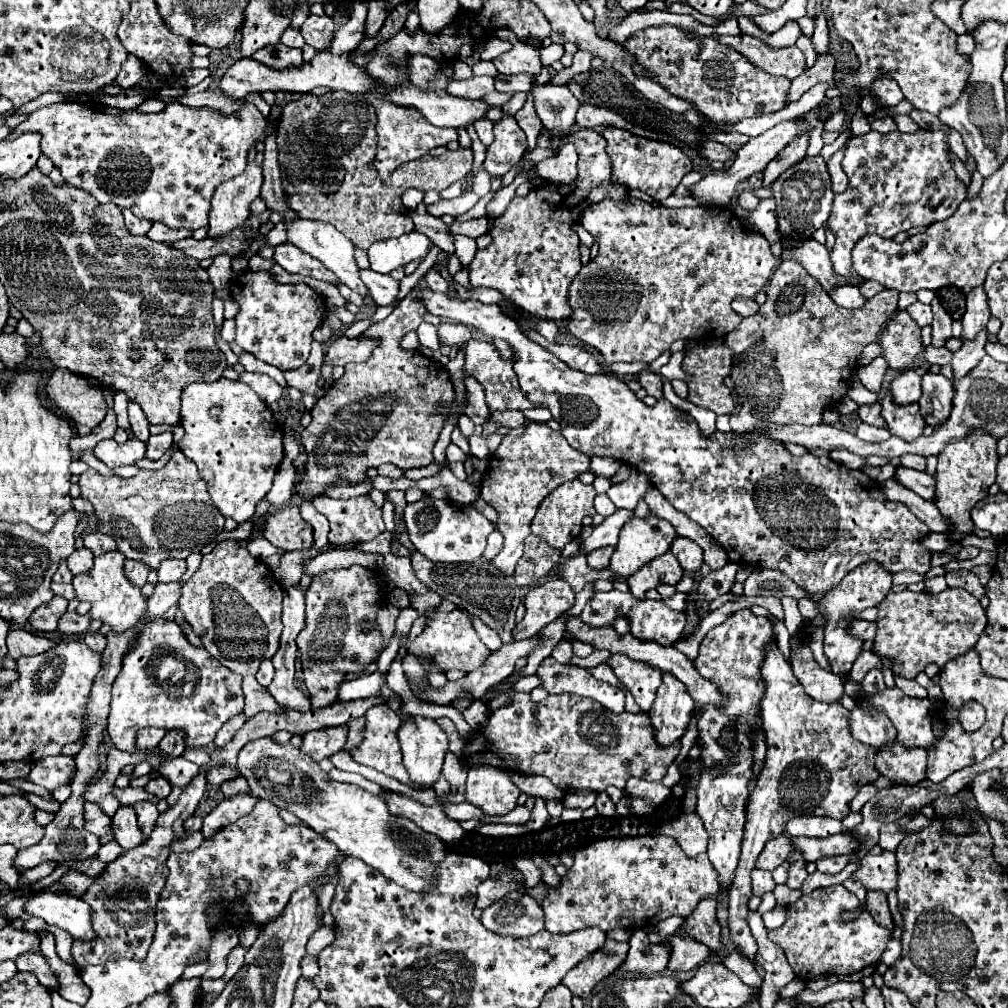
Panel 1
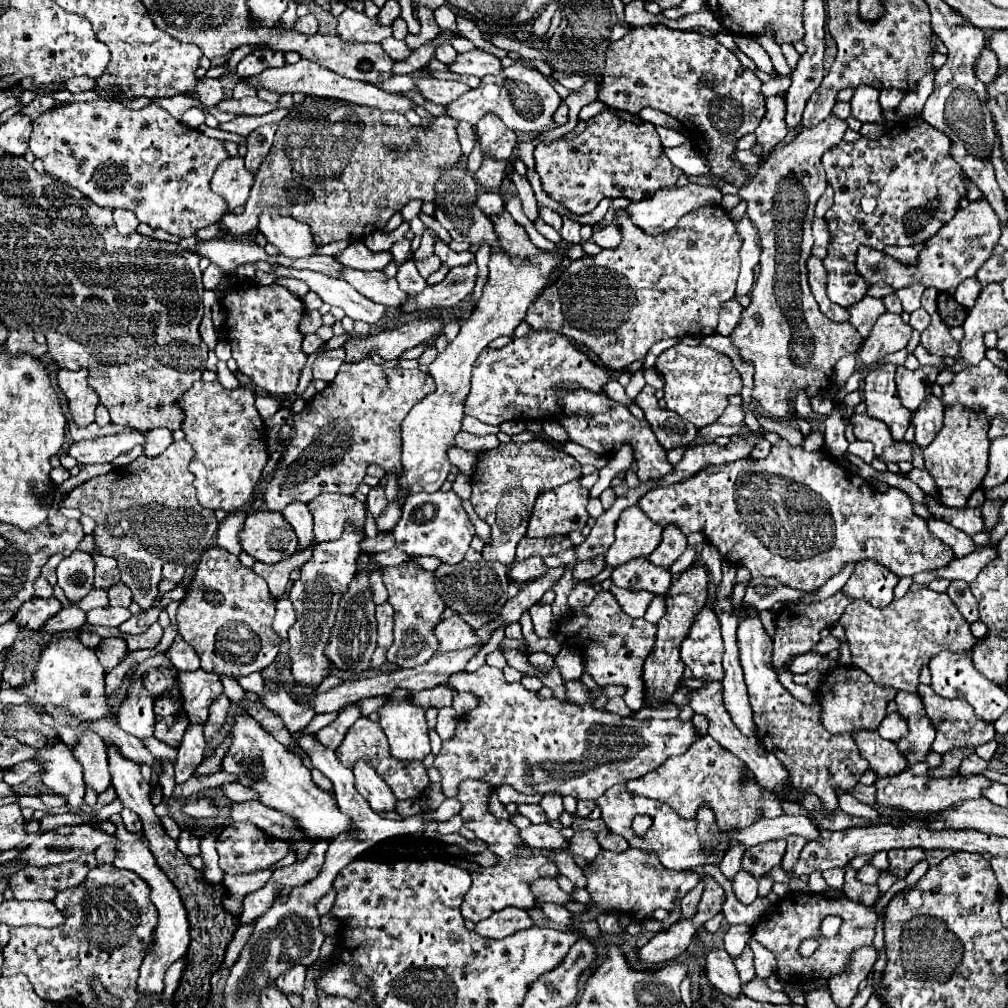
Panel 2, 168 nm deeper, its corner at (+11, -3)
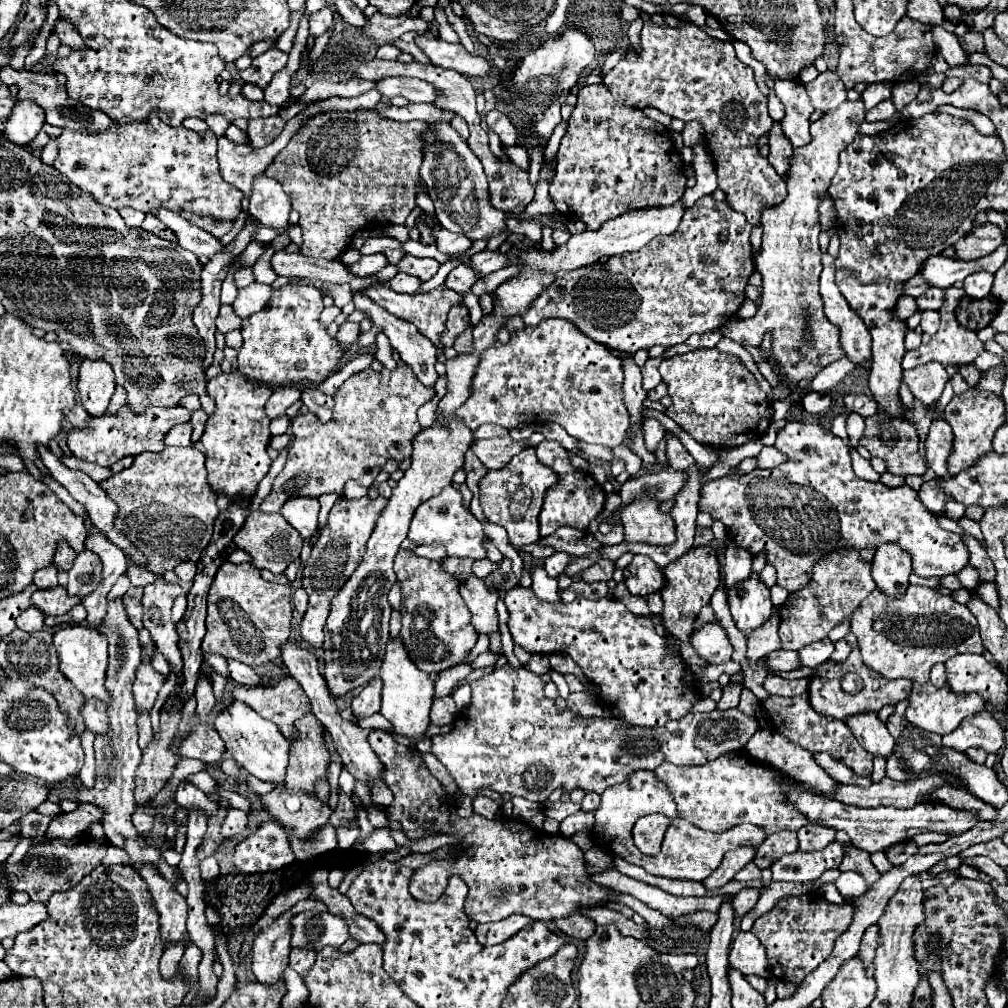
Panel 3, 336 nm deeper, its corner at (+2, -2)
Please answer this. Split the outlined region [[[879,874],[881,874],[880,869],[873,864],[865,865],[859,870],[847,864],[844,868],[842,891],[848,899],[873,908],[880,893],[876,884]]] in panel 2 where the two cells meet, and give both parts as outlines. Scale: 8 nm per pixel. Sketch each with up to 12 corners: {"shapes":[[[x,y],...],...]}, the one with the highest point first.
{"shapes":[[[845,865],[842,891],[848,899],[873,908],[877,884],[865,885],[857,870]],[[868,864],[857,870],[856,877],[865,885],[877,883],[880,869]]]}

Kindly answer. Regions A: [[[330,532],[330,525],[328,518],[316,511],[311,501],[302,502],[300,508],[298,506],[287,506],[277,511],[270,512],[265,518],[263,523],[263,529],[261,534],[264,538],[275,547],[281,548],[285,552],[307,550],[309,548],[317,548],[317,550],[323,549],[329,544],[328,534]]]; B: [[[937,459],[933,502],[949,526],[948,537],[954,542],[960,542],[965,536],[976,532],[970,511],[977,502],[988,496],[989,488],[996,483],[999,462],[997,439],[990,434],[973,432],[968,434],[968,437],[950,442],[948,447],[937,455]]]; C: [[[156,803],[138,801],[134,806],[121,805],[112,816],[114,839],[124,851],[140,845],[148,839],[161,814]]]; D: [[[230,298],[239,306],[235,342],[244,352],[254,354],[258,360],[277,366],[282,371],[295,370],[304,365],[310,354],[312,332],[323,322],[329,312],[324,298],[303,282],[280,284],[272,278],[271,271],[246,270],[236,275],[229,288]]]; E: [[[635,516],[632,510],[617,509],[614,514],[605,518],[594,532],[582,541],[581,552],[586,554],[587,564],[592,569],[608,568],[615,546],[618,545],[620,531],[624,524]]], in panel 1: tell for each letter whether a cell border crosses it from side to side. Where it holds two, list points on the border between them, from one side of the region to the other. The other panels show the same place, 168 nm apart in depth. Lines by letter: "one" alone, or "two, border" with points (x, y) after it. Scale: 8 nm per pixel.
A: two, border (300, 508), (299, 513), (301, 517), (312, 529), (313, 546)
B: one
C: two, border (133, 806), (136, 814), (137, 828), (145, 838)
D: one
E: two, border (614, 547), (604, 545), (586, 554)

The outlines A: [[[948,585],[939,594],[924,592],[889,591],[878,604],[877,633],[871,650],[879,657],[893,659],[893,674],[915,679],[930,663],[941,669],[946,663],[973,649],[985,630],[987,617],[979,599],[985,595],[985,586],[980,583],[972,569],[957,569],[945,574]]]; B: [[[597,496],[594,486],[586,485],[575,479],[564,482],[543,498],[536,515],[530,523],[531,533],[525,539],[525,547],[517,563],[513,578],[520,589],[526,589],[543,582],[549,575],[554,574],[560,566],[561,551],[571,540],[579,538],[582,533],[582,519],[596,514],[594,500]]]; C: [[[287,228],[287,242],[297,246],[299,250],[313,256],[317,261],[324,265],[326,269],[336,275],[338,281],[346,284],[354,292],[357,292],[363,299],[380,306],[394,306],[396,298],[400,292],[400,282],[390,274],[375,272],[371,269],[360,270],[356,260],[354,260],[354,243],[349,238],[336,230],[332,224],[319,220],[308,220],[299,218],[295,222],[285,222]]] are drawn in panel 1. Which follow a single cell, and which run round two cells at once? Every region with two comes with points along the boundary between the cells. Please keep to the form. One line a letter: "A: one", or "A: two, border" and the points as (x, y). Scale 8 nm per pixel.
A: two, border (948, 587), (961, 587), (978, 599)
B: two, border (531, 533), (534, 533), (552, 547), (561, 550)
C: two, border (361, 270), (361, 281), (367, 288), (369, 297)

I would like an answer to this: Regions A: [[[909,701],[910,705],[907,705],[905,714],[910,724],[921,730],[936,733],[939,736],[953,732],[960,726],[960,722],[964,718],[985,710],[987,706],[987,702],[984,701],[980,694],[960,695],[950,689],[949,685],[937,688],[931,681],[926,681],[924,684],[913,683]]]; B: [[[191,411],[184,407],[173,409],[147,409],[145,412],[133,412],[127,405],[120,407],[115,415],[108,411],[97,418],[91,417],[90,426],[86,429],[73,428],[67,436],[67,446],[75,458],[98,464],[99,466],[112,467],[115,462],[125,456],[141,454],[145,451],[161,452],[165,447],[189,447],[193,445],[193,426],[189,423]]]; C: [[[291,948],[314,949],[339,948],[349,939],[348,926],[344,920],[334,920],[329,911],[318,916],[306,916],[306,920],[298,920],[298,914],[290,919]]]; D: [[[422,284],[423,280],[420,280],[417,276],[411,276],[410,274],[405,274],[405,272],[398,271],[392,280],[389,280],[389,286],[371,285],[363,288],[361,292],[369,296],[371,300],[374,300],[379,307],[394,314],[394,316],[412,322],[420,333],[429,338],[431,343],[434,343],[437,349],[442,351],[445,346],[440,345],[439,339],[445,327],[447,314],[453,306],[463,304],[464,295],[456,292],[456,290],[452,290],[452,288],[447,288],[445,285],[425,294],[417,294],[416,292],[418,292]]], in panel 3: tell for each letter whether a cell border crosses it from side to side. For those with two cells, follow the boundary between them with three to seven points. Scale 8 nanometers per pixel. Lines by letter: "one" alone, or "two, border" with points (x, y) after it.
A: one
B: two, border (188, 422), (178, 423), (163, 436), (162, 440), (165, 446)
C: one
D: two, border (388, 287), (403, 293), (415, 293)

